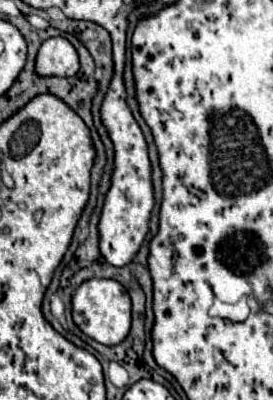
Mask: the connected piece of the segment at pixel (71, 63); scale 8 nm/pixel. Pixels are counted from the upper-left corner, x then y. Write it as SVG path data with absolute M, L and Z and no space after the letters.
M48 38L42 42L36 54L36 70L62 70L62 74L38 74L40 78L68 78L66 74L76 74L78 68L78 54L66 38Z

